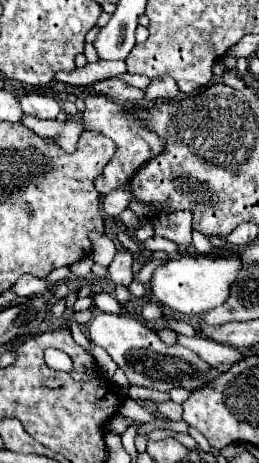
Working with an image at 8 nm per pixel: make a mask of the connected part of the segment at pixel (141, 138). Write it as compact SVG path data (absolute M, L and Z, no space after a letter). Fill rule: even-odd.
M93 95L85 99L85 111L83 111L83 121L87 123L85 129L91 131L101 131L105 137L115 139L117 151L113 155L113 159L105 165L103 173L95 179L95 187L101 195L113 191L115 187L125 187L129 185L129 177L139 169L139 165L143 165L145 161L149 161L151 157L155 157L159 151L163 151L163 141L147 131L139 121L133 121L133 117L127 117L127 113L123 109L131 109L131 105L119 105L103 95Z

